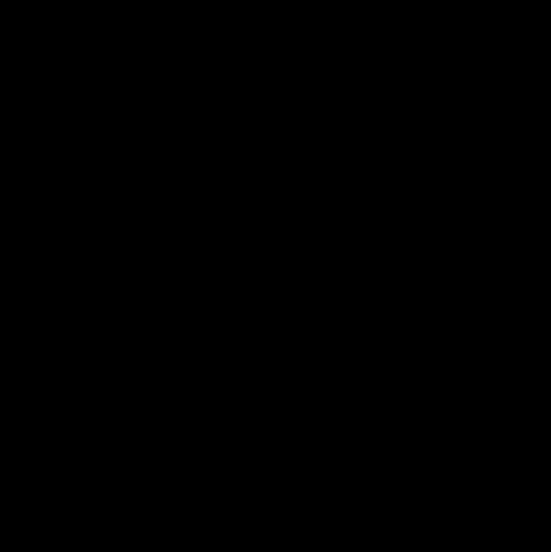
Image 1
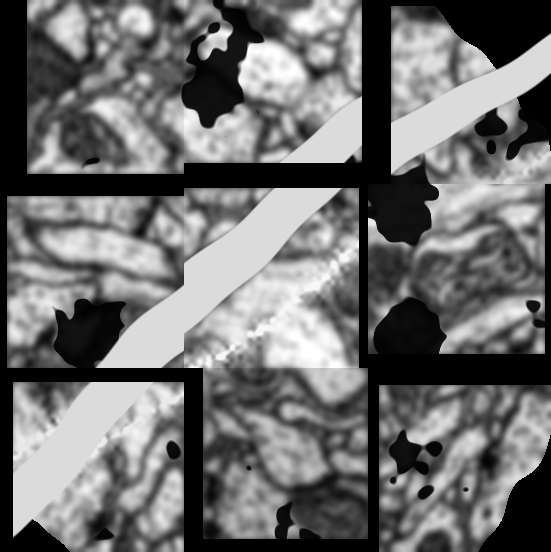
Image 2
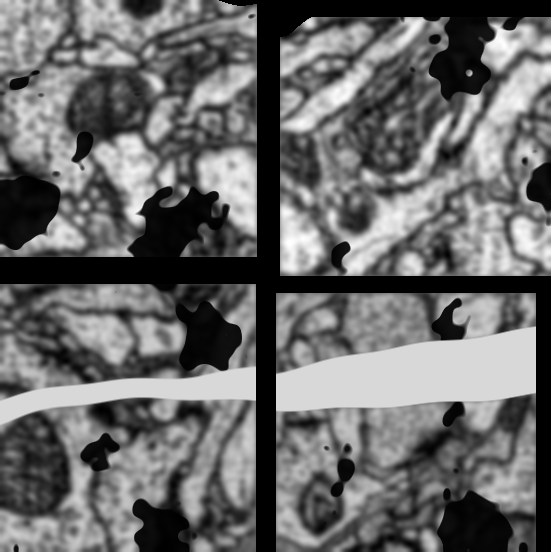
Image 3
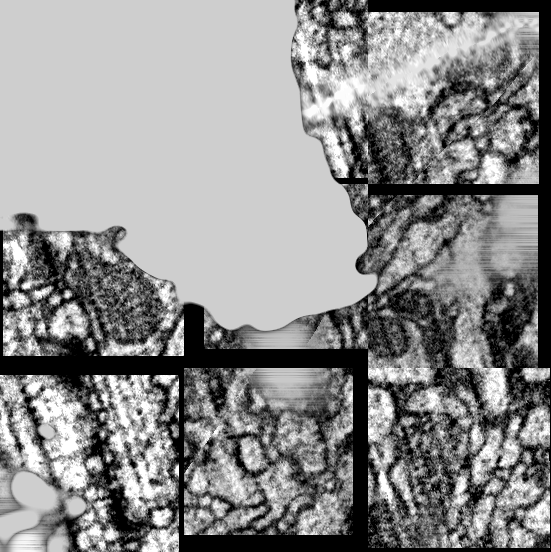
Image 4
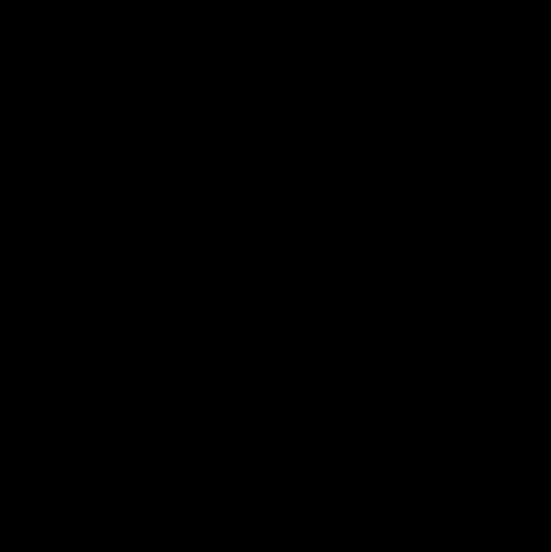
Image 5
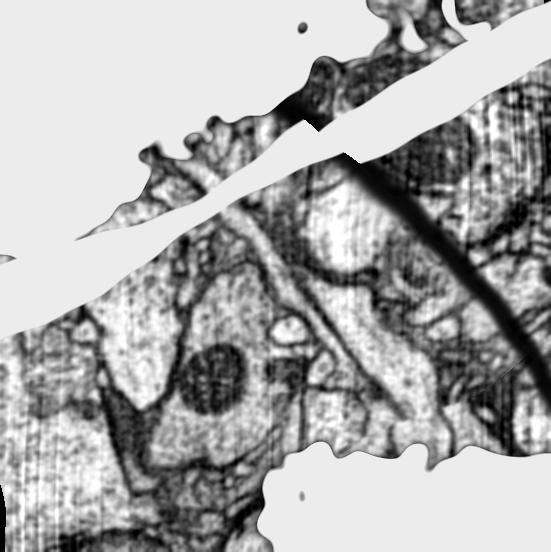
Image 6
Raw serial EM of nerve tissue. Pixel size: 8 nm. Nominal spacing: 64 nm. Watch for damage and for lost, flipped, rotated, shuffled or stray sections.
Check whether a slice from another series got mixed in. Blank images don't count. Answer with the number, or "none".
4

